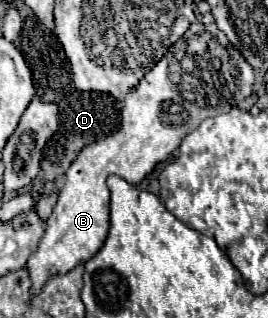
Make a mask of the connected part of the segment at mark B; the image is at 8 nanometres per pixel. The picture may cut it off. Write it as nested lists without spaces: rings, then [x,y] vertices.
[[[190,25],[126,97],[122,127],[104,141],[82,149],[78,159],[66,171],[66,181],[60,189],[58,203],[48,217],[46,233],[26,265],[32,279],[30,293],[40,293],[50,277],[72,271],[78,263],[88,261],[100,251],[110,227],[108,175],[118,175],[128,183],[138,185],[160,161],[168,159],[180,147],[182,139],[206,117],[230,111],[252,95],[252,87],[252,65],[224,37],[224,33],[218,43],[204,25]]]

